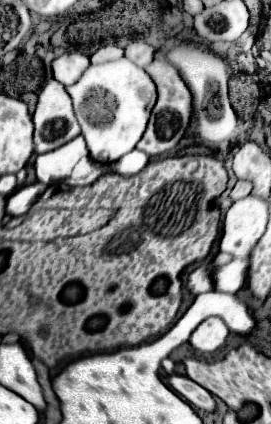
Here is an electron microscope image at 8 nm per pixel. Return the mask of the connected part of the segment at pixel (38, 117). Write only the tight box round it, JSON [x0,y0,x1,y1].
[34,81,80,153]

